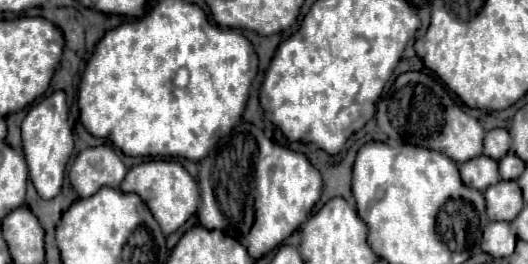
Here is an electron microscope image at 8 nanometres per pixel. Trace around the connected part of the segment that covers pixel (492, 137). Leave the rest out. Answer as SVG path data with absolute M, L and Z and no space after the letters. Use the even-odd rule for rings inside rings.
M493 128L485 134L485 148L483 148L485 156L499 160L509 152L509 148L511 148L511 136L505 128Z

